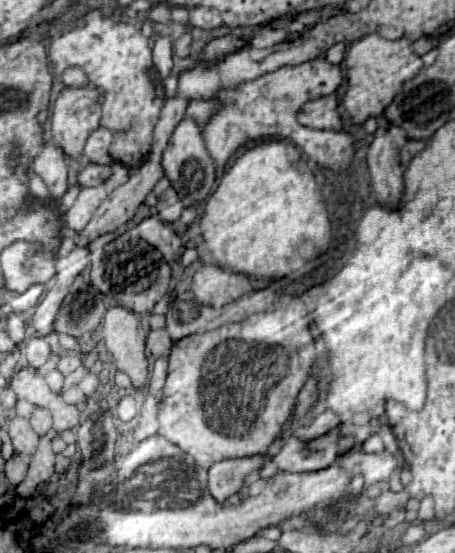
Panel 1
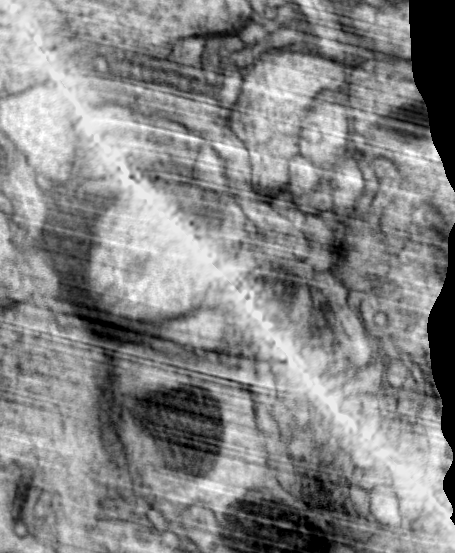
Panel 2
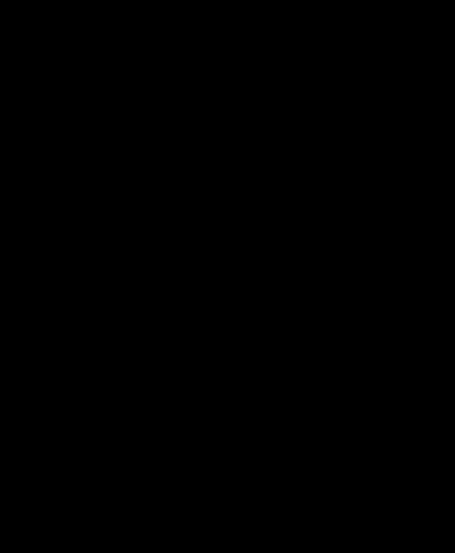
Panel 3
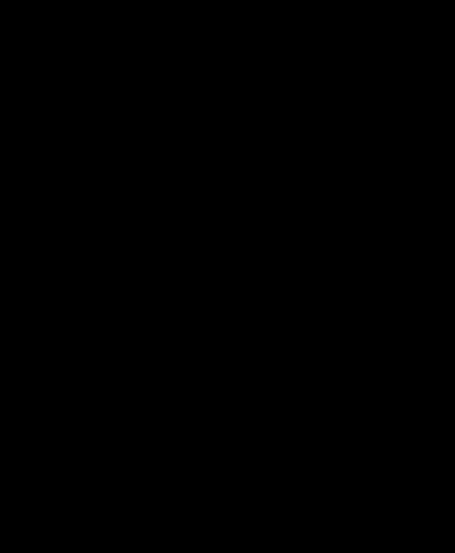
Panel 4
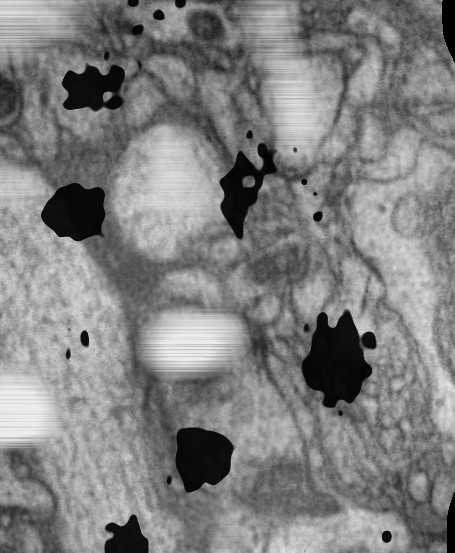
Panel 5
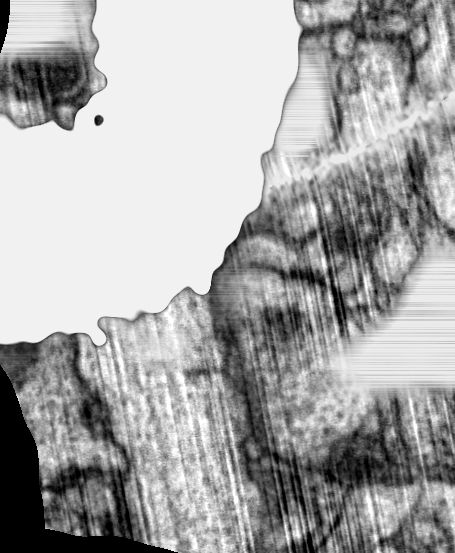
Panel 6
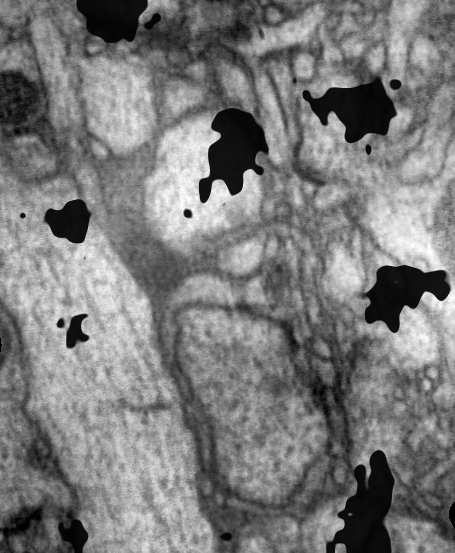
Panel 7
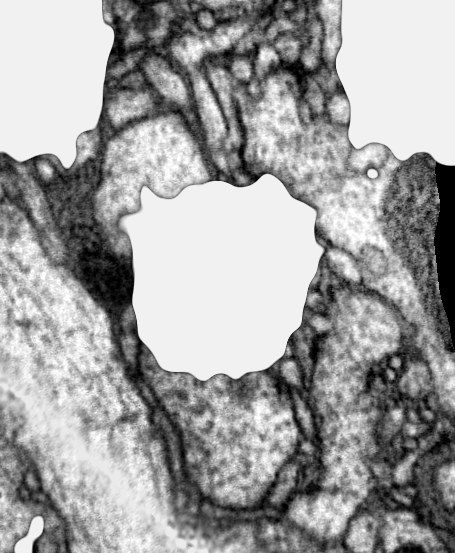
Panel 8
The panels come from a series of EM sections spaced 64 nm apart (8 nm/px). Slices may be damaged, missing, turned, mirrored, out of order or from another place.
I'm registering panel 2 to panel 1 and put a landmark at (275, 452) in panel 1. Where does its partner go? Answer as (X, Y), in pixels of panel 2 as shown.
(148, 500)

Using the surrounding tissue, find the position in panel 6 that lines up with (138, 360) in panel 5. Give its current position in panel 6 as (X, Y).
(217, 324)

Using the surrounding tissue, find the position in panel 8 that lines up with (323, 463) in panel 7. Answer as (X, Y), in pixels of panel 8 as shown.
(294, 462)

